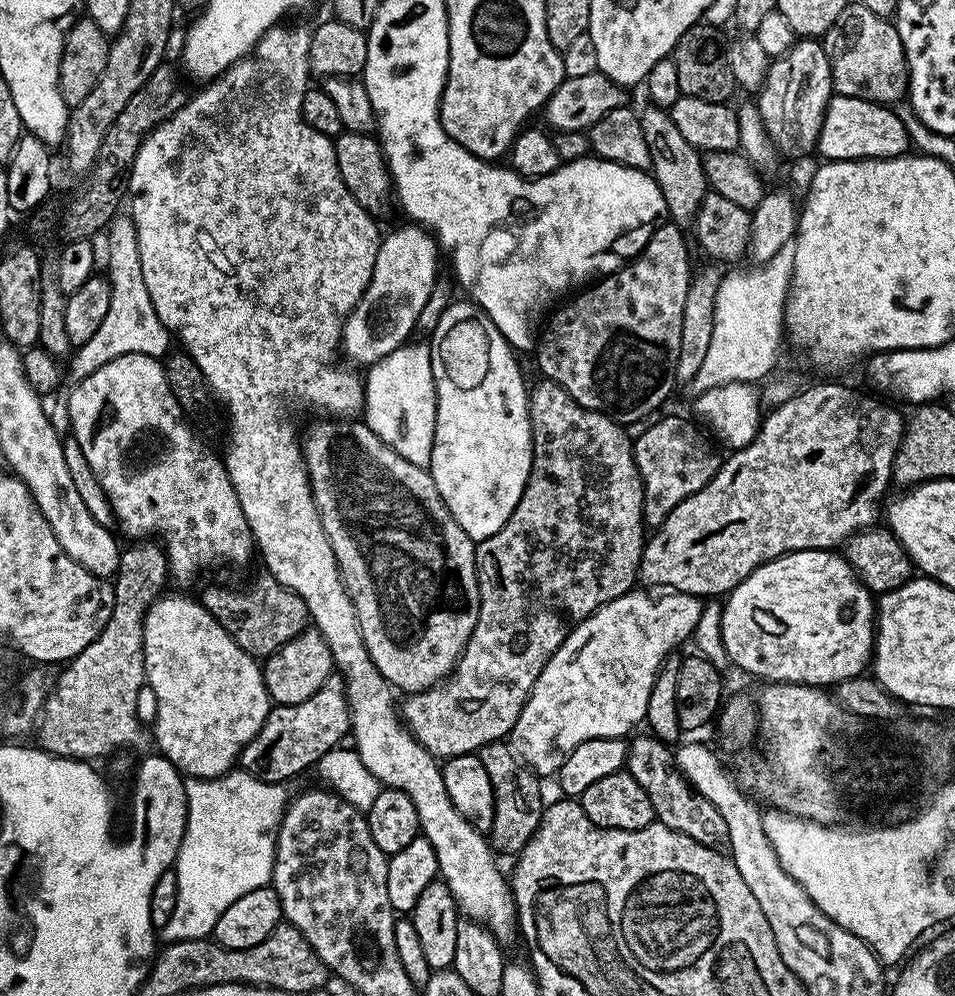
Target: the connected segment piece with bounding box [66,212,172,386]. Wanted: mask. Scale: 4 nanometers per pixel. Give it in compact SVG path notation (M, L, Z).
M116 213L108 224L104 234L108 252L108 272L106 279L111 286L109 309L106 317L95 330L93 337L79 345L69 359L66 368L66 380L69 385L80 384L90 374L101 369L107 362L122 354L146 354L147 357L161 359L171 349L172 335L161 319L158 318L154 304L147 293L146 280L142 273L141 259L138 255L137 230L131 215Z

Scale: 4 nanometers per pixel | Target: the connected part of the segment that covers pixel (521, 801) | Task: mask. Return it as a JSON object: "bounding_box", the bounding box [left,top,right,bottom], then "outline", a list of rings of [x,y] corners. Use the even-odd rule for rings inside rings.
{"bounding_box":[478,740,546,857],"outline":[[[495,740],[480,749],[478,753],[482,766],[486,766],[486,774],[490,778],[490,786],[494,790],[494,822],[490,833],[490,844],[497,853],[515,857],[528,845],[528,840],[536,833],[540,819],[544,816],[546,799],[540,793],[541,777],[527,768],[513,754],[511,746],[504,740]]]}

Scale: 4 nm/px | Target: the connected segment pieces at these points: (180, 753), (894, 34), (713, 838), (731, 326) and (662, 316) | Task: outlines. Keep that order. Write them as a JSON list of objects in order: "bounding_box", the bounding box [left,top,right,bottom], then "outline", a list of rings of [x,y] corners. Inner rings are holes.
[{"bounding_box":[144,594,270,780],"outline":[[[164,594],[149,606],[144,620],[144,678],[146,685],[154,690],[157,698],[157,716],[154,730],[156,730],[156,744],[160,747],[157,748],[159,755],[166,757],[185,777],[213,780],[215,776],[222,776],[226,772],[233,771],[234,765],[239,761],[242,749],[254,738],[254,734],[258,734],[258,730],[262,730],[270,711],[270,701],[264,685],[261,665],[257,663],[254,657],[246,654],[236,645],[234,638],[230,638],[230,634],[226,634],[226,630],[222,630],[222,626],[218,626],[216,619],[205,610],[203,604],[195,599],[192,600],[187,600],[184,596]]]},{"bounding_box":[822,2,908,106],"outline":[[[849,2],[842,14],[838,14],[838,22],[822,37],[822,43],[830,58],[832,86],[839,95],[885,106],[907,97],[908,63],[902,38],[898,38],[898,30],[891,19],[866,10],[859,2]]]},{"bounding_box":[626,735,727,848],"outline":[[[640,735],[631,737],[626,771],[634,778],[634,782],[638,782],[638,786],[642,786],[642,790],[646,790],[646,798],[650,798],[650,806],[654,806],[656,820],[670,826],[670,830],[694,838],[694,842],[702,842],[707,848],[727,845],[726,818],[718,814],[718,806],[714,806],[714,802],[710,802],[701,792],[692,789],[691,784],[676,766],[675,751],[656,736]]]},{"bounding_box":[710,243,794,384],"outline":[[[784,243],[774,258],[751,267],[745,272],[729,271],[722,286],[718,286],[710,350],[718,356],[720,352],[718,380],[721,384],[763,381],[780,356],[780,343],[783,345],[786,340],[784,303],[788,300],[788,287],[794,270],[794,243]]]},{"bounding_box":[534,222,694,426],"outline":[[[675,222],[661,224],[639,256],[576,294],[581,296],[573,295],[565,308],[557,307],[543,325],[534,349],[544,371],[543,379],[553,380],[584,408],[606,414],[618,424],[631,426],[635,420],[650,415],[676,384],[682,310],[686,307],[686,290],[694,271],[688,257],[688,240],[680,232],[683,232],[681,225]]]}]

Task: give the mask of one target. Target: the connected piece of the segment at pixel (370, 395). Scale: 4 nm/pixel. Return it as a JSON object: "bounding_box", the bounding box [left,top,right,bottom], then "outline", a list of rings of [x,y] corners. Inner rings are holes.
{"bounding_box":[363,343,436,468],"outline":[[[427,343],[403,344],[386,358],[367,369],[364,380],[363,423],[368,425],[386,446],[390,446],[406,462],[428,468],[436,429],[436,383],[432,373],[432,350]]]}

